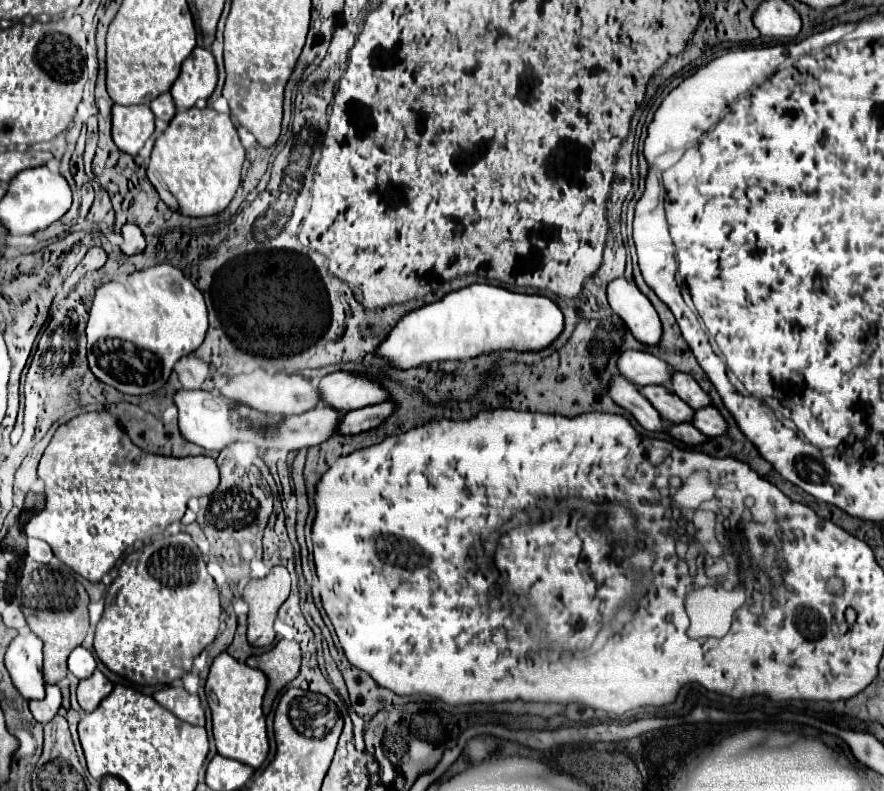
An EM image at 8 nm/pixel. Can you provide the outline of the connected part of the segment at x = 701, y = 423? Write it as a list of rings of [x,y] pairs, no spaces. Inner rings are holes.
[[[712,406],[712,408],[700,408],[696,410],[696,420],[692,422],[700,432],[704,432],[708,438],[718,438],[726,434],[728,424],[724,416]]]

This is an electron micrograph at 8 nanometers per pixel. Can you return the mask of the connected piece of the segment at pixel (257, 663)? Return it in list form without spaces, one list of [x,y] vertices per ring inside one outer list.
[[[280,640],[270,652],[250,658],[250,664],[262,670],[268,678],[268,692],[264,696],[266,714],[272,710],[272,704],[282,692],[282,688],[286,688],[298,676],[300,660],[302,656],[300,656],[298,642],[290,642],[290,640]]]

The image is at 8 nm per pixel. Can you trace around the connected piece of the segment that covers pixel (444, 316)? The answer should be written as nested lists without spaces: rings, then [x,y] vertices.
[[[472,284],[404,314],[382,340],[376,356],[396,370],[410,370],[432,362],[464,362],[492,352],[540,352],[564,330],[564,316],[556,302],[540,294],[518,294],[500,286]]]

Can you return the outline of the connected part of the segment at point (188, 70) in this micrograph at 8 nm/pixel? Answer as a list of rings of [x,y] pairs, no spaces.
[[[194,48],[184,60],[178,80],[172,84],[172,98],[176,108],[192,108],[196,100],[208,100],[216,88],[218,72],[210,50]]]

